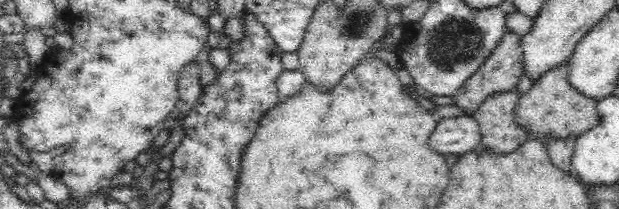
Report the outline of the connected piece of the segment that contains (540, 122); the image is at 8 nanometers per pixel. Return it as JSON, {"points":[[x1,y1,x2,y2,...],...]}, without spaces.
{"points":[[570,60,553,66,533,82,533,87,521,96,517,107,514,109,515,121,519,127,525,127,531,131,532,138,545,136,553,138,567,138,567,136,579,136,587,130,598,126,599,114,598,102,591,97,581,94,571,85,568,79]]}

